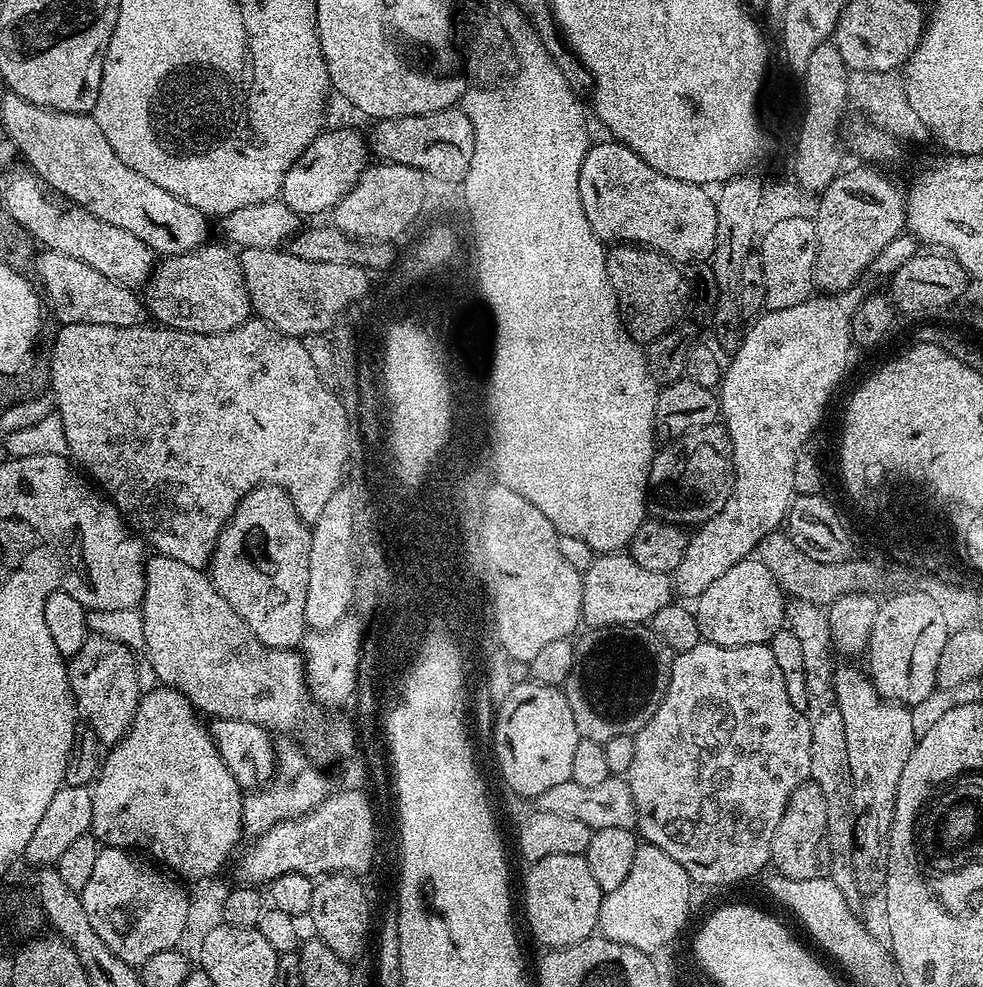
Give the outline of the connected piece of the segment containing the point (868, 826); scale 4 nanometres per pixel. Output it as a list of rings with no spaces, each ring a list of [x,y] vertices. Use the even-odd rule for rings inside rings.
[[[856,668],[835,669],[832,685],[836,691],[838,710],[842,710],[842,723],[846,726],[846,754],[850,754],[850,778],[852,779],[852,810],[856,813],[854,826],[854,850],[852,865],[854,878],[858,882],[861,893],[879,893],[886,882],[888,869],[888,835],[892,825],[894,798],[898,794],[898,778],[902,778],[902,770],[906,770],[906,762],[910,762],[910,754],[918,739],[918,728],[912,721],[907,707],[899,702],[883,700],[871,679],[863,671]]]

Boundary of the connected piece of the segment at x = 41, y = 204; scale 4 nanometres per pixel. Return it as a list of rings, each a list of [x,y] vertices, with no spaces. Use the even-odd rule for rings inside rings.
[[[23,171],[14,173],[12,180],[5,182],[2,207],[28,231],[29,236],[37,241],[45,240],[49,249],[78,258],[78,262],[86,262],[86,266],[94,266],[98,274],[106,274],[106,278],[118,282],[123,288],[140,290],[149,283],[154,271],[154,253],[146,246],[146,242],[142,242],[142,238],[134,238],[134,234],[130,234],[130,230],[122,230],[122,226],[110,226],[110,222],[102,222],[102,218],[90,214],[84,208],[59,208],[54,201],[48,200],[49,193],[45,185],[31,171]]]

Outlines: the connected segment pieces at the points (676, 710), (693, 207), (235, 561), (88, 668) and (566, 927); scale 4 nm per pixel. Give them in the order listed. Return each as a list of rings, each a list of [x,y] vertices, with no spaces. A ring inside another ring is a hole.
[[[701,642],[694,650],[679,653],[672,662],[670,686],[650,722],[642,731],[637,732],[634,746],[634,762],[630,762],[630,770],[626,777],[630,786],[630,794],[634,794],[636,807],[636,827],[639,839],[645,844],[658,846],[658,850],[666,850],[682,870],[691,878],[693,885],[700,884],[736,884],[739,880],[748,880],[755,872],[769,867],[772,859],[772,839],[774,830],[778,830],[778,822],[782,822],[782,814],[786,810],[786,802],[790,794],[810,776],[810,726],[807,715],[790,702],[786,695],[786,682],[782,682],[782,669],[774,658],[768,644],[751,644],[727,648],[711,642]]]
[[[593,143],[589,147],[586,158],[582,162],[582,170],[578,178],[578,194],[582,198],[582,210],[586,210],[586,218],[594,230],[594,234],[599,240],[605,242],[627,242],[629,244],[638,244],[645,248],[652,248],[656,252],[668,257],[670,260],[685,262],[684,260],[700,260],[711,257],[714,250],[714,234],[718,234],[718,218],[716,217],[716,202],[711,195],[707,196],[705,189],[698,184],[682,182],[678,178],[666,178],[666,174],[658,174],[650,164],[644,161],[643,156],[632,152],[625,152],[623,147],[605,147],[602,143]]]
[[[262,484],[244,495],[227,526],[220,531],[210,561],[212,585],[234,606],[234,610],[250,626],[256,638],[268,648],[292,650],[306,635],[306,585],[310,583],[310,550],[312,533],[298,514],[294,502],[276,484]]]
[[[89,634],[82,642],[82,650],[78,650],[78,654],[71,657],[67,665],[68,681],[79,719],[98,734],[101,745],[116,744],[127,736],[136,708],[140,705],[142,687],[135,654],[112,636]]]
[[[550,854],[550,858],[535,861],[529,868],[532,869],[524,876],[524,912],[528,915],[528,928],[536,935],[538,943],[545,944],[543,947],[548,950],[565,948],[574,946],[574,942],[582,942],[597,931],[602,893],[584,856]]]

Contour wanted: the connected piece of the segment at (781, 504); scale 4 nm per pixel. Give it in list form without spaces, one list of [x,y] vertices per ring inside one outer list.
[[[853,286],[847,292],[816,294],[798,306],[765,311],[749,323],[752,324],[749,328],[747,325],[738,350],[731,353],[729,360],[732,361],[729,364],[727,361],[718,389],[722,423],[732,439],[732,461],[736,467],[732,493],[718,514],[703,521],[691,533],[686,554],[674,573],[677,597],[699,598],[710,582],[718,582],[730,566],[749,559],[762,540],[785,523],[796,492],[794,462],[798,450],[813,439],[812,431],[819,426],[828,408],[828,399],[848,364],[848,348],[853,347],[852,316],[864,303],[865,295],[865,289],[860,286]]]

